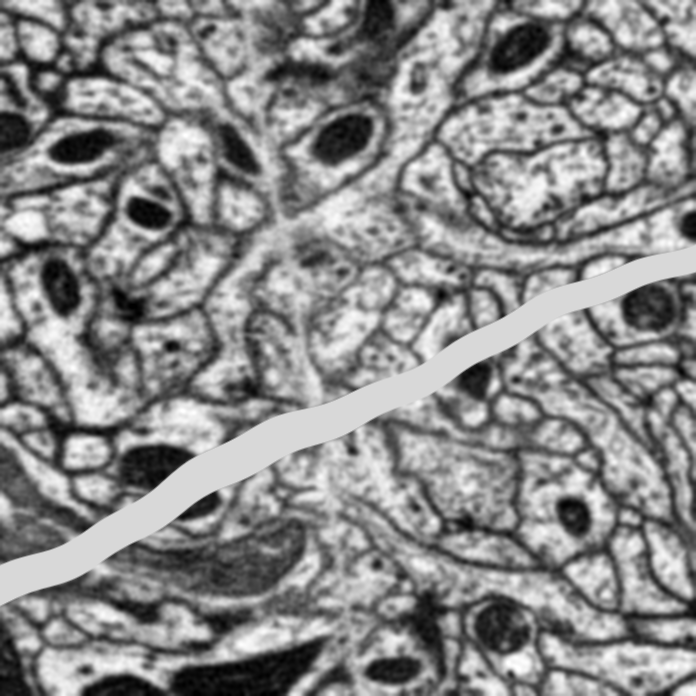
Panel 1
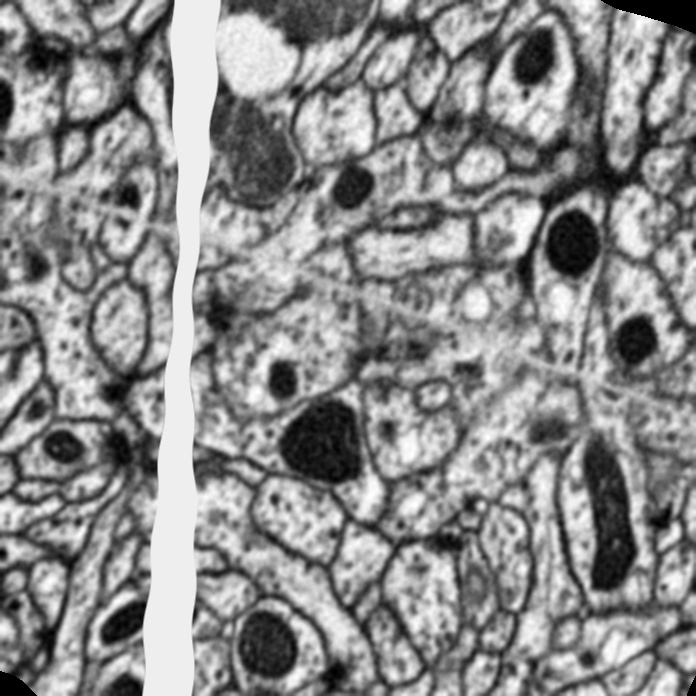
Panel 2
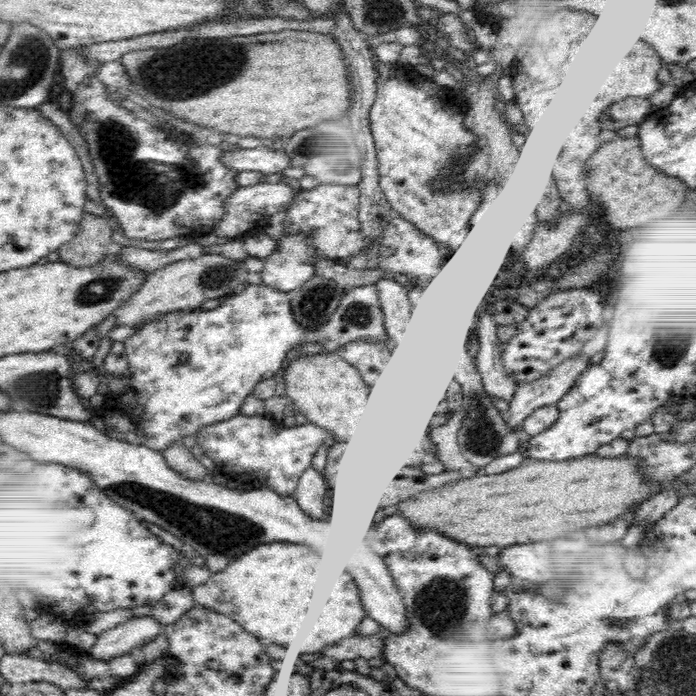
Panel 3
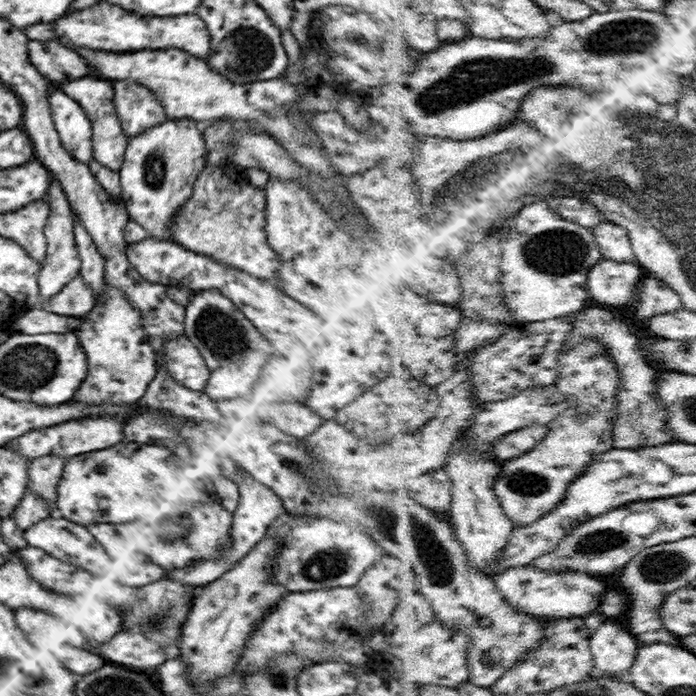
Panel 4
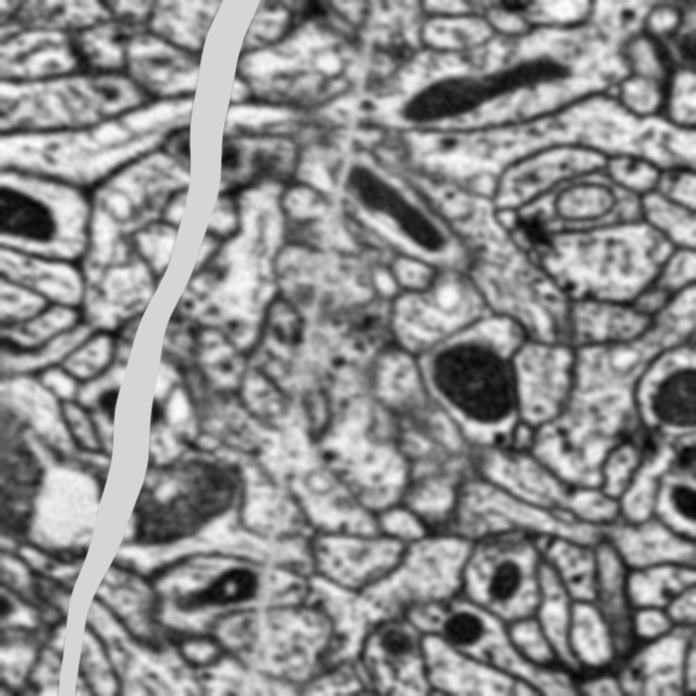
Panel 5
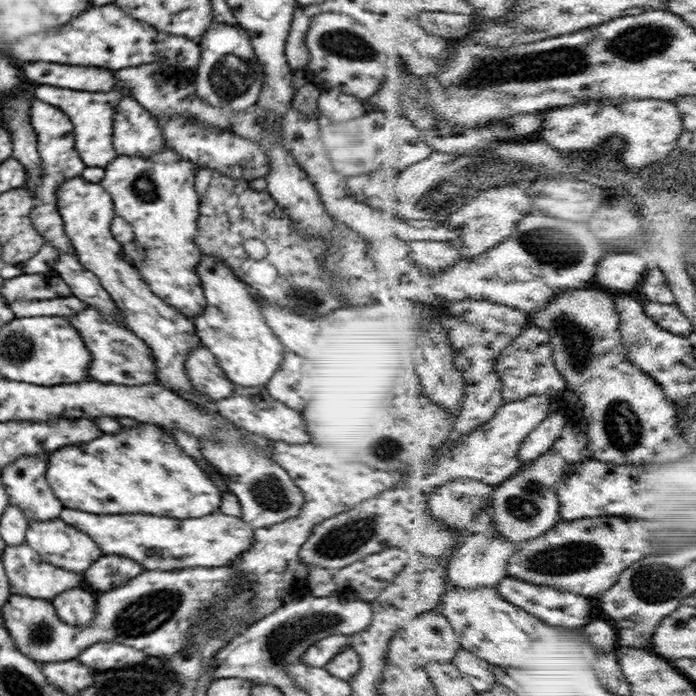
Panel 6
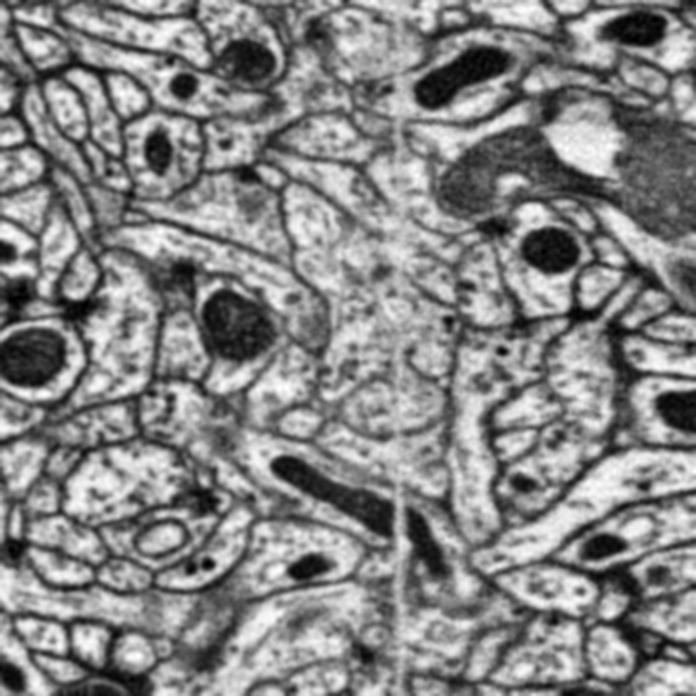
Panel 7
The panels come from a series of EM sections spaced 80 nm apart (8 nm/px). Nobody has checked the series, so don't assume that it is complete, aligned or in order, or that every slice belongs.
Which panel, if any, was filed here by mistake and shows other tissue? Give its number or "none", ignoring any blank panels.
3

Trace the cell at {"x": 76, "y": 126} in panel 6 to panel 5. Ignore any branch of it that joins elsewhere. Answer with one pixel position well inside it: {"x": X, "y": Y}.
{"x": 553, "y": 614}

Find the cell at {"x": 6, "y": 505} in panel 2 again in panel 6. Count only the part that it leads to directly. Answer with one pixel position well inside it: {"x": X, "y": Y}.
{"x": 56, "y": 142}

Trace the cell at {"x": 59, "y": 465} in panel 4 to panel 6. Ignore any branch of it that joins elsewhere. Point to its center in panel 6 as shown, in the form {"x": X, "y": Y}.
{"x": 26, "y": 483}

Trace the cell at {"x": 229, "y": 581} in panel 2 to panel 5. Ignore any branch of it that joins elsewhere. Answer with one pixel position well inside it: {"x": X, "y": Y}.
{"x": 637, "y": 501}

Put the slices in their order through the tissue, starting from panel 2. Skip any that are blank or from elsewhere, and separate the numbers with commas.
2, 5, 7, 4, 1, 6

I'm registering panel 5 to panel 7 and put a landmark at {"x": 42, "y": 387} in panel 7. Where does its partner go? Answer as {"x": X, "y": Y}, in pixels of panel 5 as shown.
{"x": 680, "y": 367}

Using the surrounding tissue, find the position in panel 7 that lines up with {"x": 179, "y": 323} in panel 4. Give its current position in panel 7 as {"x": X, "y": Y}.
{"x": 188, "y": 309}

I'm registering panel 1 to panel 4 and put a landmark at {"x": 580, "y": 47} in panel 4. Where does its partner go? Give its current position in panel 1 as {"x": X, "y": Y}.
{"x": 155, "y": 694}

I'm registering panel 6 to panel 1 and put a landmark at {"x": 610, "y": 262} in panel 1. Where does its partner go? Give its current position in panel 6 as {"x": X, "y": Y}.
{"x": 37, "y": 377}

